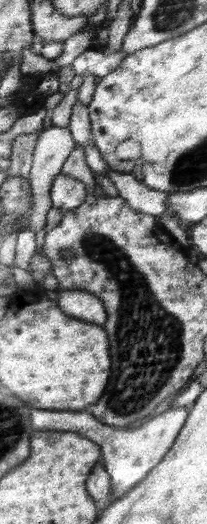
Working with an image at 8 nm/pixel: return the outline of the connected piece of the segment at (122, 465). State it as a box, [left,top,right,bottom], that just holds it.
[32,408,189,501]

